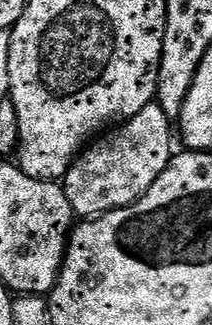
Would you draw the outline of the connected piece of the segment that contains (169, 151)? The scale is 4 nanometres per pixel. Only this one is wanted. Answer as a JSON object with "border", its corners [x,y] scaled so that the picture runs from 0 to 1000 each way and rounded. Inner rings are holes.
{"border":[[[726,311],[637,348],[637,360],[443,425],[325,511],[297,554],[307,603],[349,665],[500,662],[514,649],[594,637],[642,612],[675,609],[693,582],[731,569],[769,520],[788,520],[821,474],[825,415],[797,406],[797,378],[807,357]]]}

